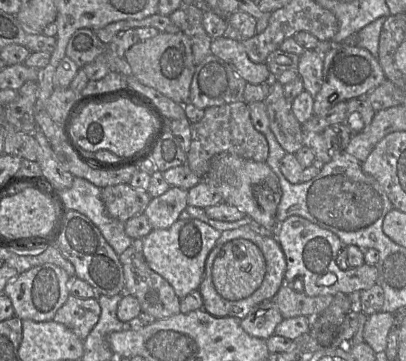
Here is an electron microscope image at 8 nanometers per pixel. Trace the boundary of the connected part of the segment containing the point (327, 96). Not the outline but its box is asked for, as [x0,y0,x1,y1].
[313,44,386,116]

